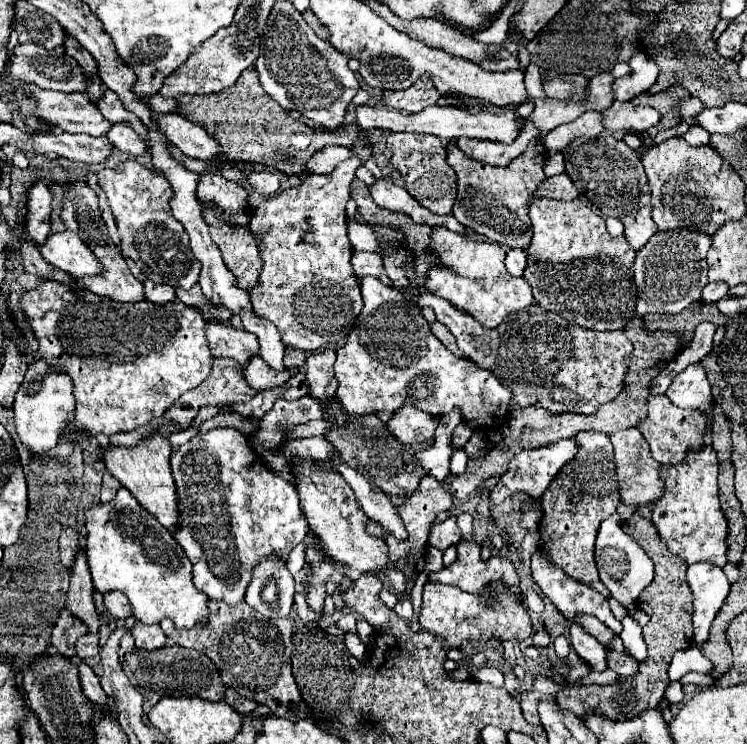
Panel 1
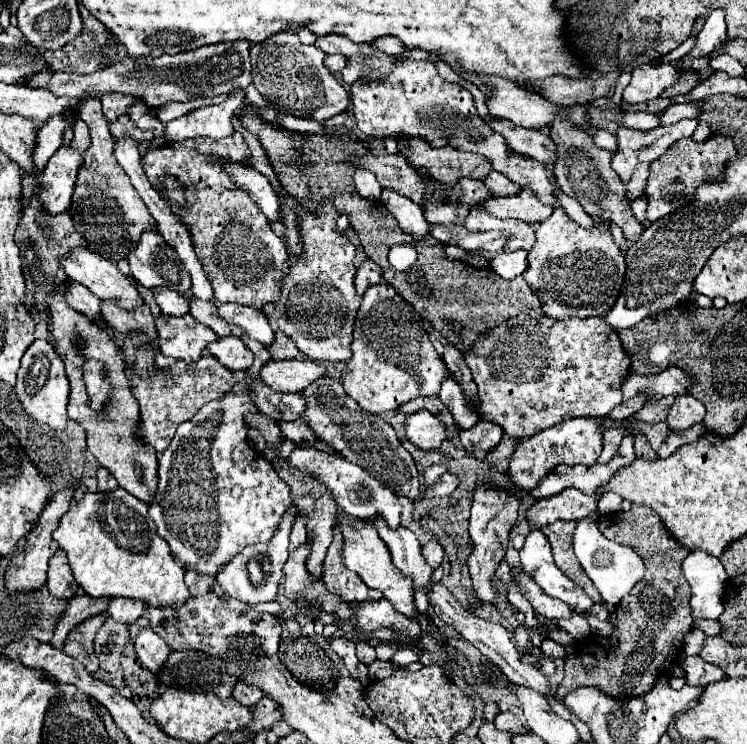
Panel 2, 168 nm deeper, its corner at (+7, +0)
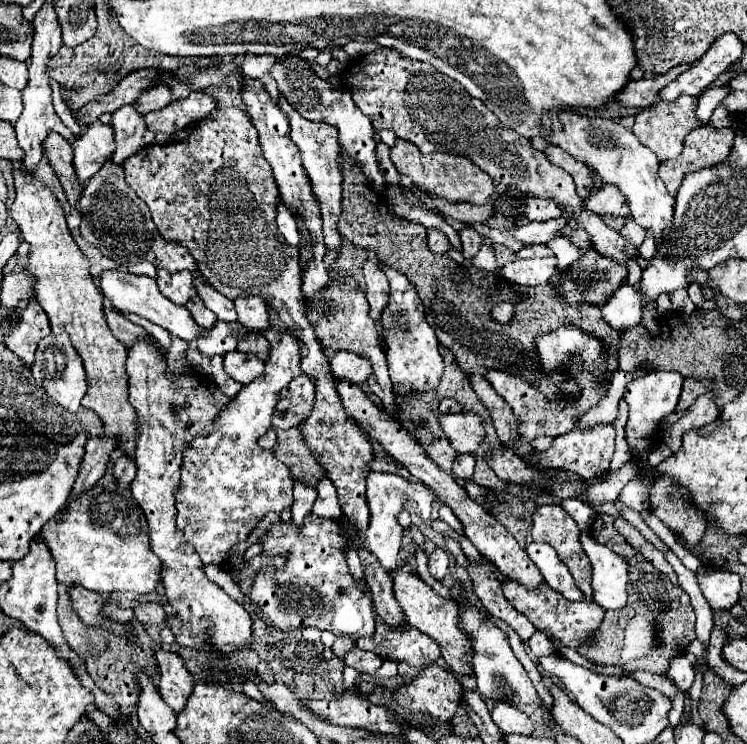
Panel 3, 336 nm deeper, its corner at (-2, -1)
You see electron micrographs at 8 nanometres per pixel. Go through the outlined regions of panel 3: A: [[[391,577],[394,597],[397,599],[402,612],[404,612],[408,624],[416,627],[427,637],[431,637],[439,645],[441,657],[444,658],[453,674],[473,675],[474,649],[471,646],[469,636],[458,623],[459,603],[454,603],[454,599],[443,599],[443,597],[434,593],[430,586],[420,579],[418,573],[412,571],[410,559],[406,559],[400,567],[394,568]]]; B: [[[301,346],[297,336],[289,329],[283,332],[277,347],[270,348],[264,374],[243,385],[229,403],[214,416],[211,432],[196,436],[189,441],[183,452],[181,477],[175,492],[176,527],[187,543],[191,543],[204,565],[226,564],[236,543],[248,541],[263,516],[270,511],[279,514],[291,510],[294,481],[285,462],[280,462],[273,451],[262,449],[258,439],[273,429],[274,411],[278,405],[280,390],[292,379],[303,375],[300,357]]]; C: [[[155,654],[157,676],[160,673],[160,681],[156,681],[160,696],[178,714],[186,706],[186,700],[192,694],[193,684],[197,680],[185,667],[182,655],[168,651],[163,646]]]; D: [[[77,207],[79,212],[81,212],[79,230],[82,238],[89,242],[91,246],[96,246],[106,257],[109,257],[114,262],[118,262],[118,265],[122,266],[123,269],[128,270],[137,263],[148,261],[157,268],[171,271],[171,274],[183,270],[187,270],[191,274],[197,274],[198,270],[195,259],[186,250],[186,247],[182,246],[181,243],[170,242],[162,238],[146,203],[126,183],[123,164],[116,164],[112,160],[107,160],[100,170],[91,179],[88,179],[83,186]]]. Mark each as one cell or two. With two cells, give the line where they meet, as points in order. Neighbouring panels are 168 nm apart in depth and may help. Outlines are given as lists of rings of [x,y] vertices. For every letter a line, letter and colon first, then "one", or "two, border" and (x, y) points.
A: one
B: one
C: one
D: one

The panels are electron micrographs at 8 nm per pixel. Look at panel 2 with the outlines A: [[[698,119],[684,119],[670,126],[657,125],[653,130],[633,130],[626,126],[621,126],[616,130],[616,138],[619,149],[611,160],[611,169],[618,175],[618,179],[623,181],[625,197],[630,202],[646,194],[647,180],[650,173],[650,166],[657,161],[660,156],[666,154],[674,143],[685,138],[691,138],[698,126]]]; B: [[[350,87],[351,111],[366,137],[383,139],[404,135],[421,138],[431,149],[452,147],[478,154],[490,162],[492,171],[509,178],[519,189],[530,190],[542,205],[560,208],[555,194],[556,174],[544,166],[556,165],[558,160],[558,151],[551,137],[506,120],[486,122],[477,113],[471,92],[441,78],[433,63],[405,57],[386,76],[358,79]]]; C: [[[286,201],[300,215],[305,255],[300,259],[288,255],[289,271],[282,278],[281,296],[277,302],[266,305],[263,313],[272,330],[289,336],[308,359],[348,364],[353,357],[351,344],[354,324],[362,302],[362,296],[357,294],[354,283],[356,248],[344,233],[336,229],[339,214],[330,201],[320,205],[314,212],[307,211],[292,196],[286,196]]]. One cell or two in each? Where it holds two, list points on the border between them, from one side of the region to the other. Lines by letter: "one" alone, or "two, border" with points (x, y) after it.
A: one
B: two, border (487, 123), (503, 136), (512, 152), (532, 157), (543, 165)
C: one

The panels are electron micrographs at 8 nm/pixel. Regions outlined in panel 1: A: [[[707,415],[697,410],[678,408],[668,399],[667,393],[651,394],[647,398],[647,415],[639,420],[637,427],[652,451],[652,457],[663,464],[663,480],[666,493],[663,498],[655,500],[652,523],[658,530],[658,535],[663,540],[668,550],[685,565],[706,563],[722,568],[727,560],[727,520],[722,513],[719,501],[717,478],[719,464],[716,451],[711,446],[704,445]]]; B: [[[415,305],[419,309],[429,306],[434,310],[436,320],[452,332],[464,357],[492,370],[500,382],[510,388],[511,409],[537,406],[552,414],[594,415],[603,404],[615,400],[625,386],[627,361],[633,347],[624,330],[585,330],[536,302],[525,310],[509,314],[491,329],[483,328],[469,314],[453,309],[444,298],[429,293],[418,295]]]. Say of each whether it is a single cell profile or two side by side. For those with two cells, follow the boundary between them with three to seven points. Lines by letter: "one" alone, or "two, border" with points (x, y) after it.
A: two, border (705, 447), (691, 452), (677, 465), (663, 466)
B: one

